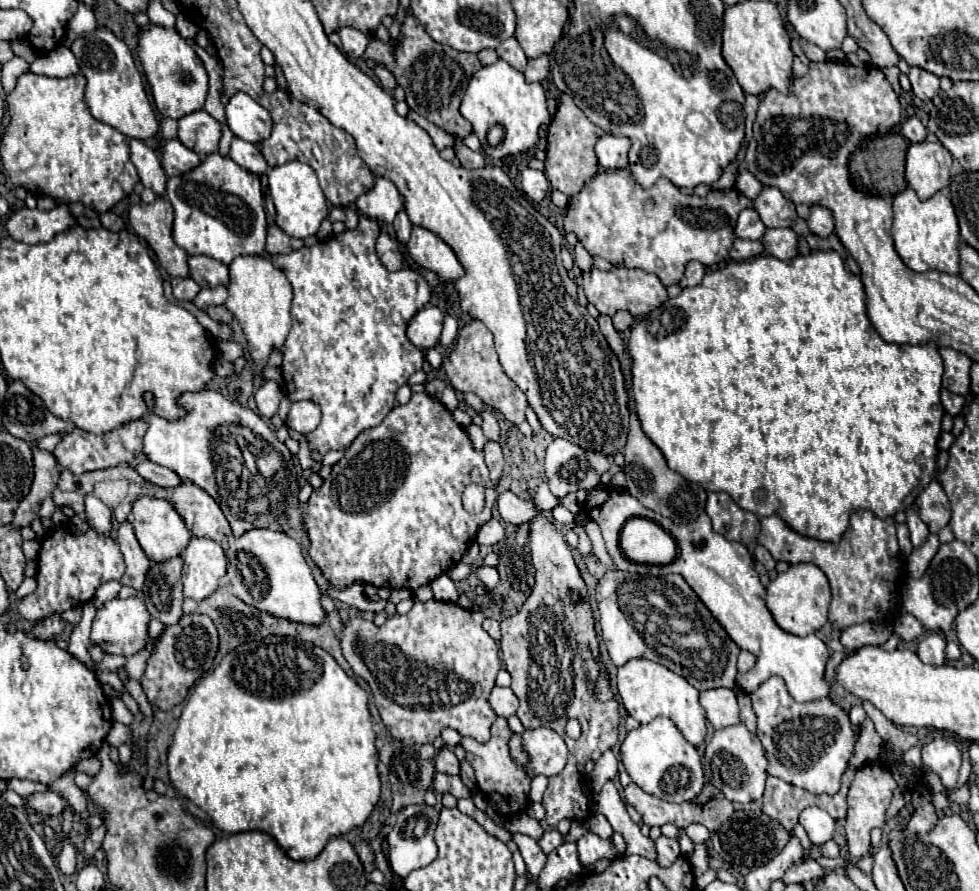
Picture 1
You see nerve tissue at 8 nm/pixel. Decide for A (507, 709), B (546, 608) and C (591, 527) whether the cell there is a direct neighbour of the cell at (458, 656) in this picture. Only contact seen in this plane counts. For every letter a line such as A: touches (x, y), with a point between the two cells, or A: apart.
A: touches (489, 701)
B: touches (500, 655)
C: apart

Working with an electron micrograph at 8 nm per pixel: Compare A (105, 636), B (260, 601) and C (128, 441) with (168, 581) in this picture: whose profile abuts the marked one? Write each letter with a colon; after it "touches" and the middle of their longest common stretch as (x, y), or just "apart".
A: touches (146, 606)
B: apart
C: apart

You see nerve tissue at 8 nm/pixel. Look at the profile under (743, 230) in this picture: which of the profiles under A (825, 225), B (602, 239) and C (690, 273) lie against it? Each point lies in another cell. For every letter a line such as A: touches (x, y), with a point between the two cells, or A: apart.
A: apart
B: touches (737, 220)
C: apart

